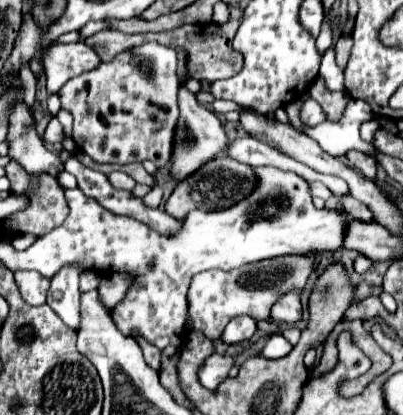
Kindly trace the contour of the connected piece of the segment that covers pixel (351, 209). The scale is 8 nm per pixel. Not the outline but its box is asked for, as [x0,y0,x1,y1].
[340,195,374,223]

